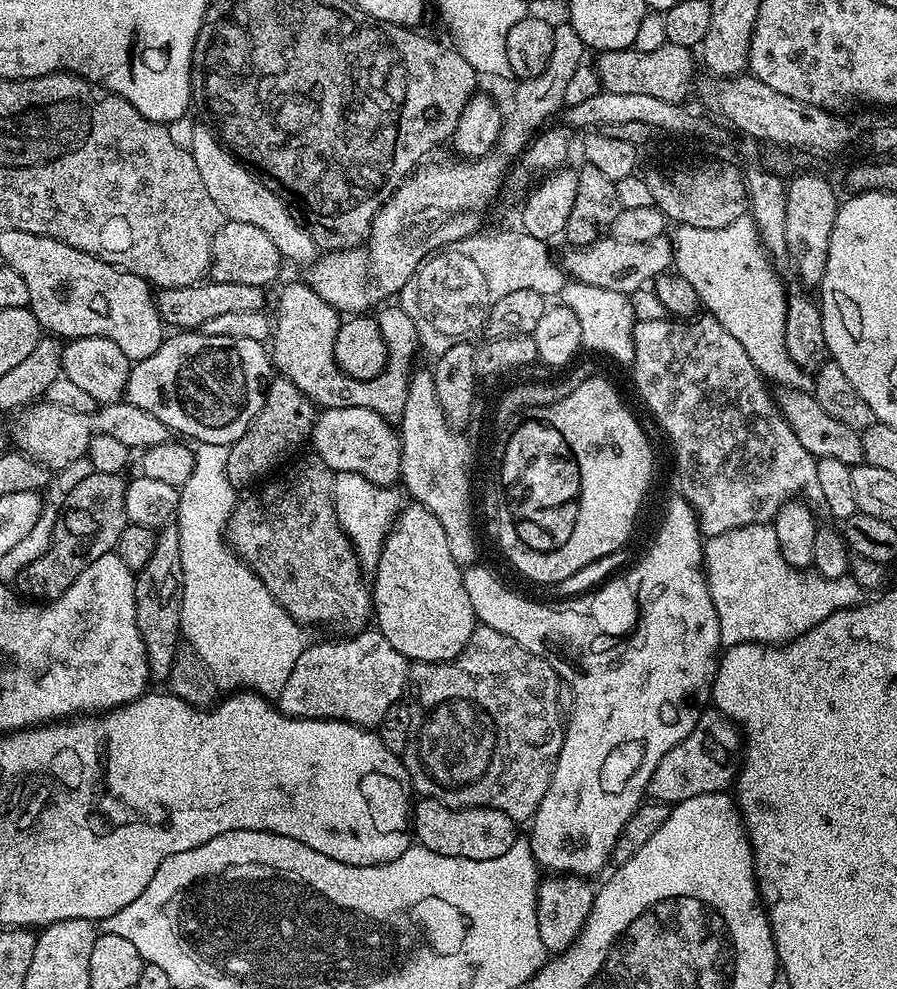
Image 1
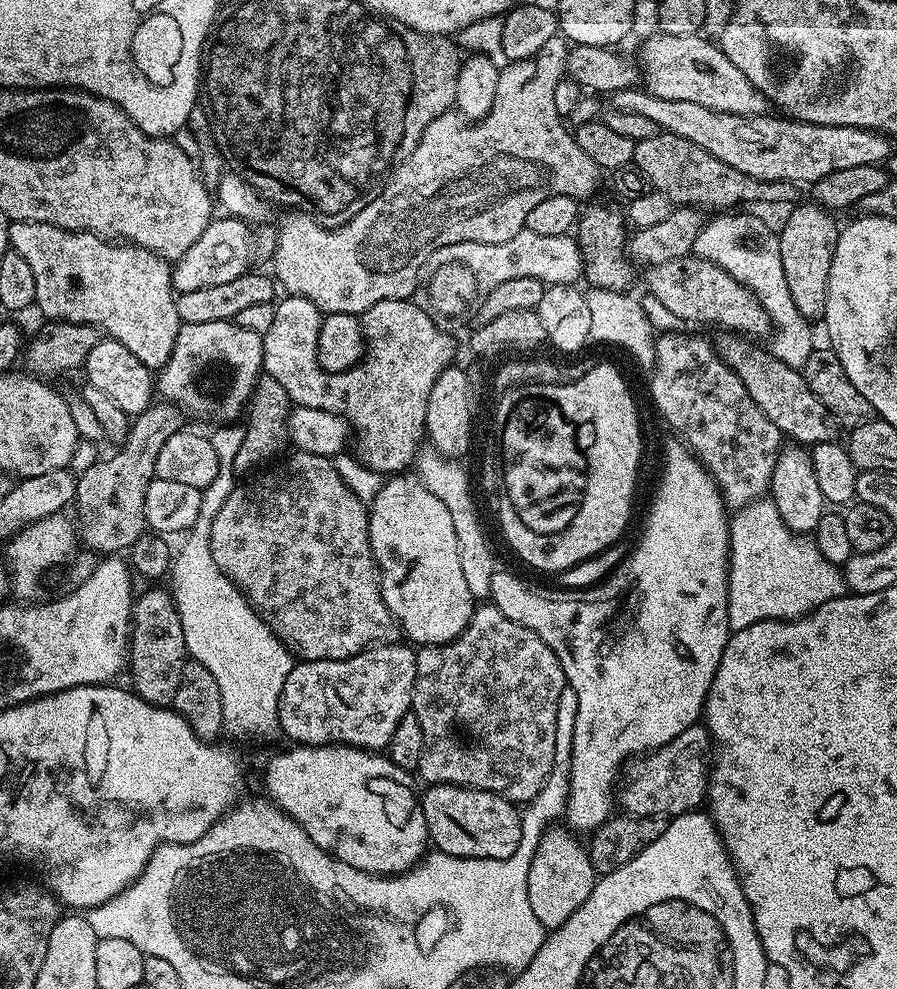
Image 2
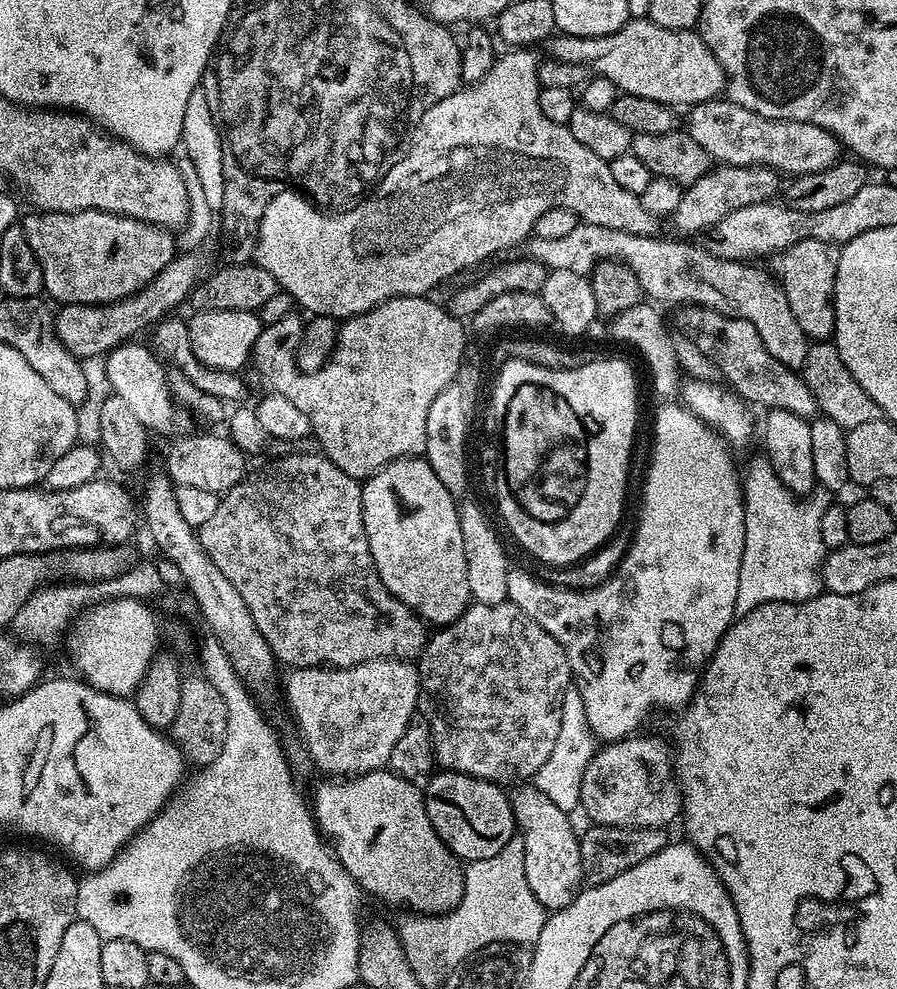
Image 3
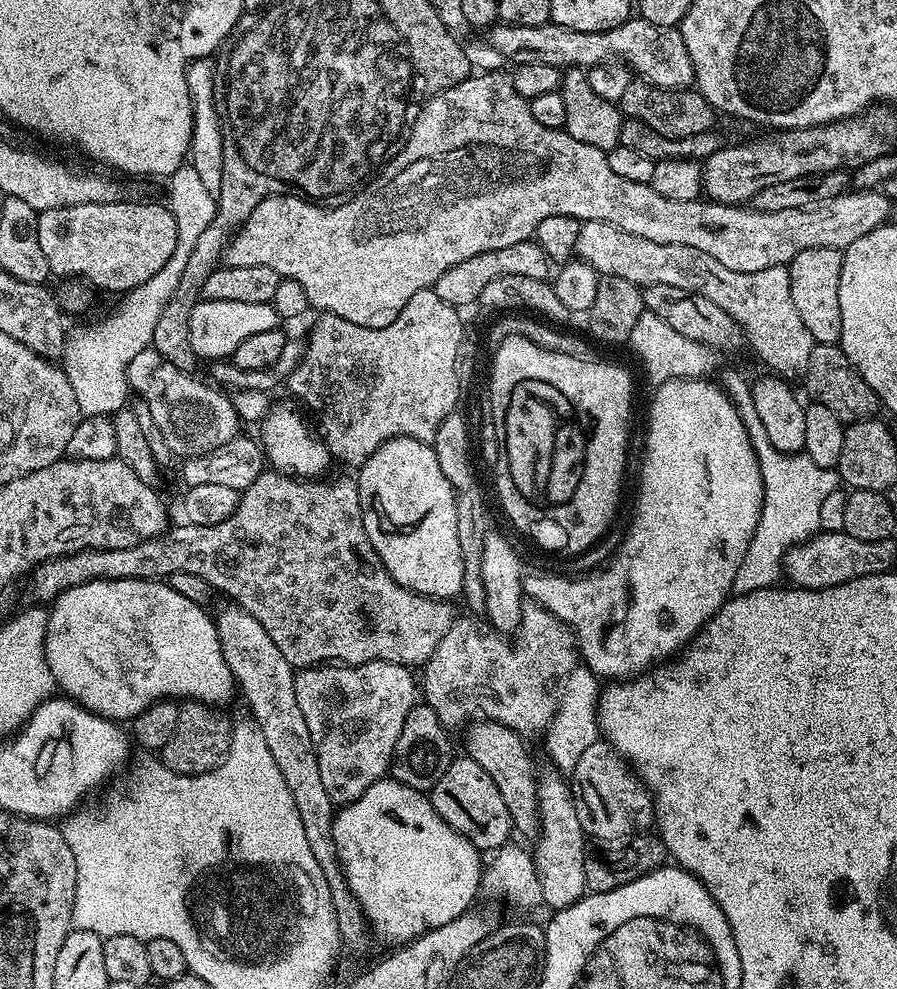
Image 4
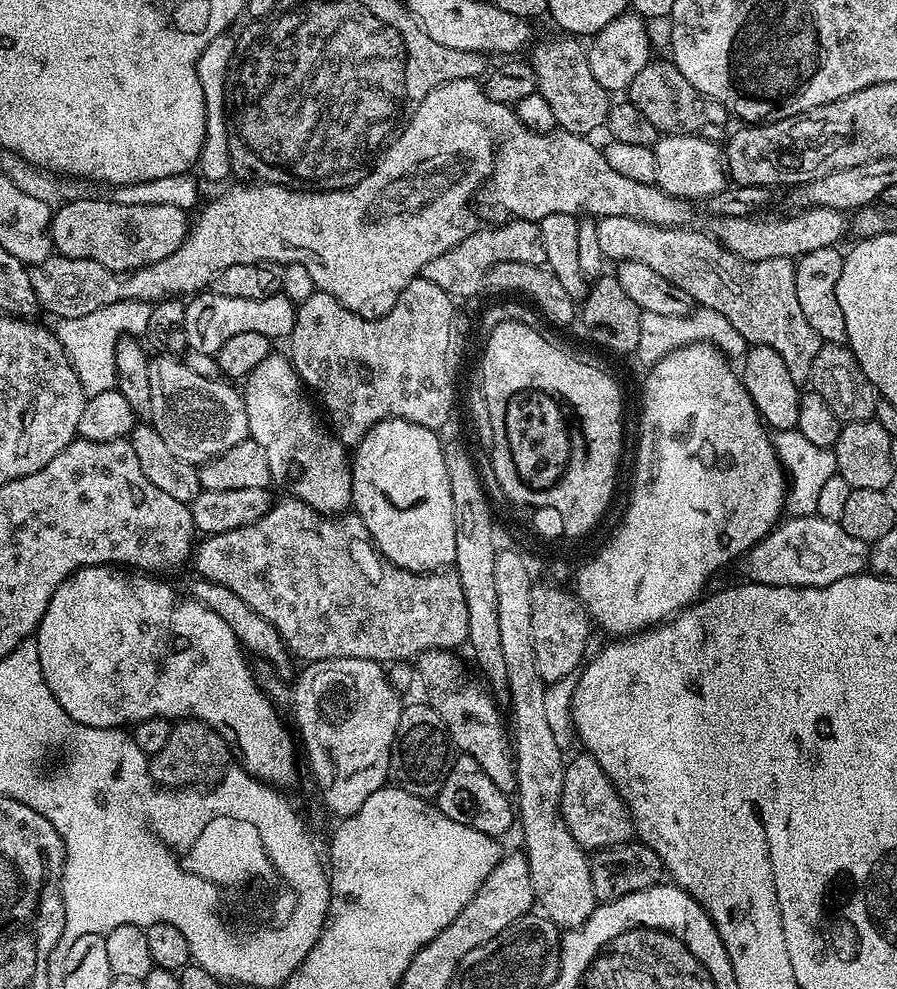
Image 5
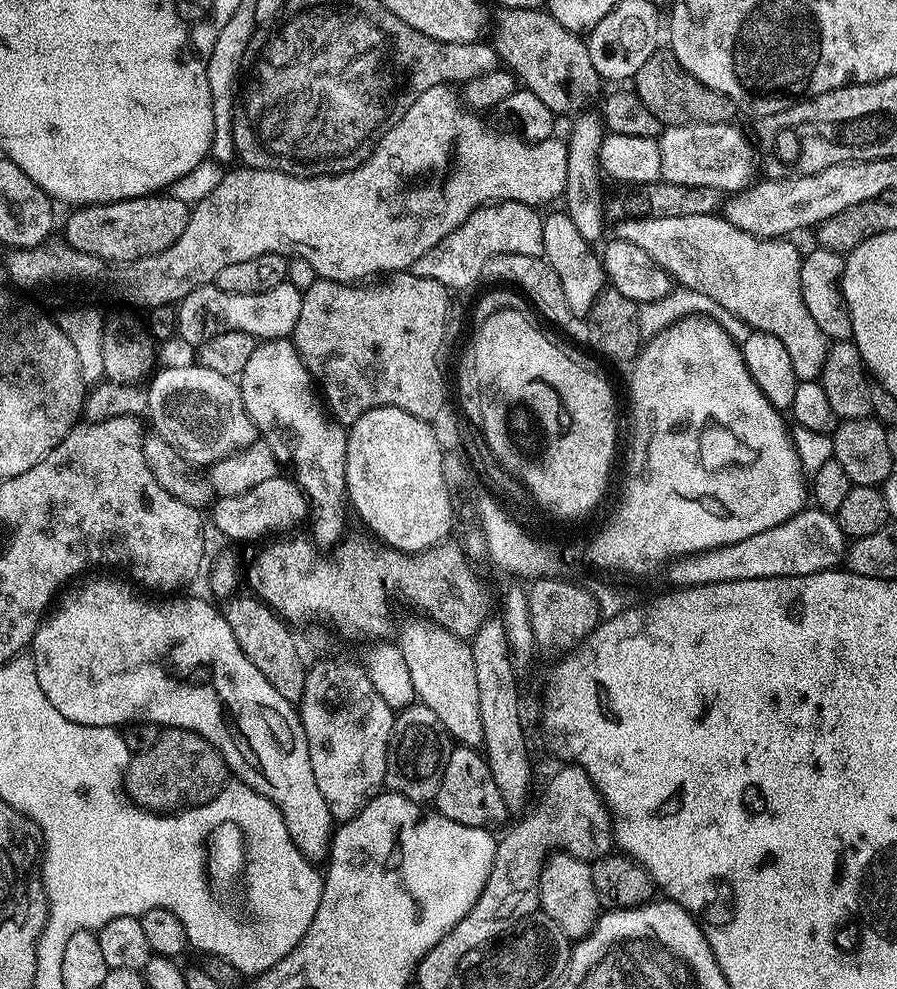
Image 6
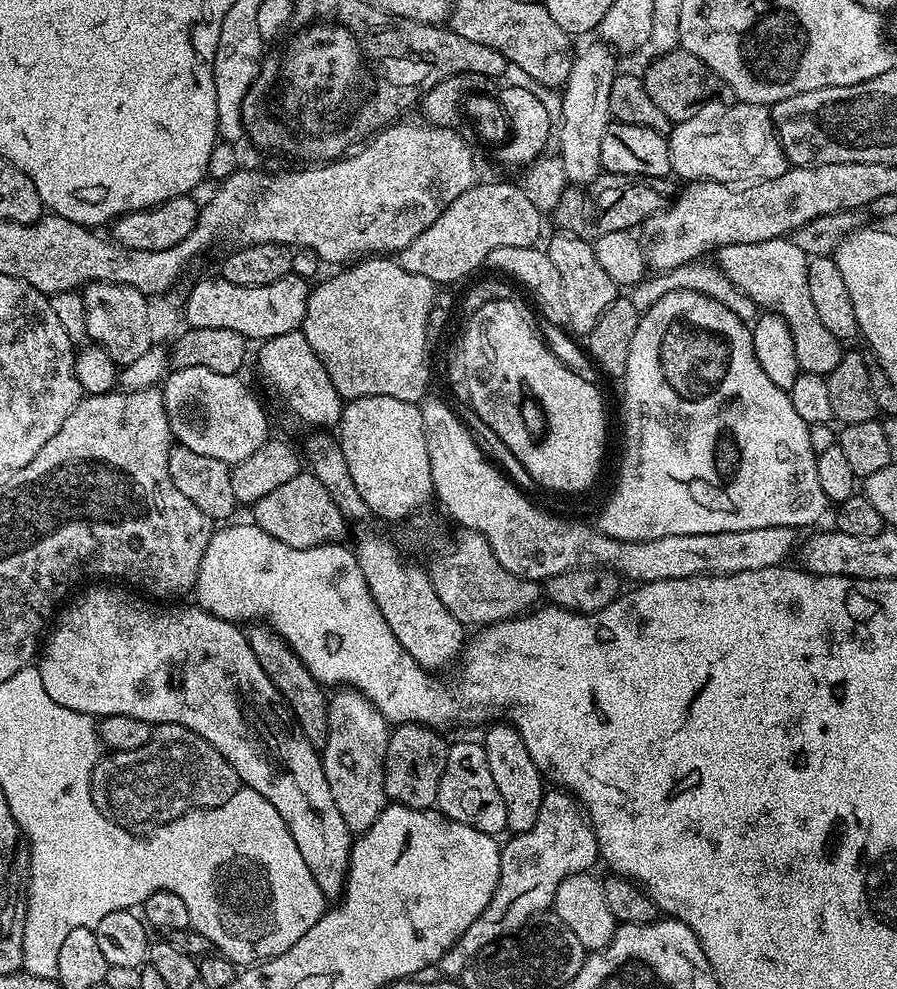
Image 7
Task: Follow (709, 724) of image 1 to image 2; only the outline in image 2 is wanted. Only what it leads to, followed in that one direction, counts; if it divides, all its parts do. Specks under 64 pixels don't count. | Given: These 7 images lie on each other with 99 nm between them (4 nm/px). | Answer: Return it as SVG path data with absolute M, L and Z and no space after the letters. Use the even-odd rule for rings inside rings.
M693 726L661 748L653 748L651 752L641 755L627 769L618 788L618 800L624 803L623 811L630 816L681 816L683 812L697 811L705 803L709 779L708 730L703 726Z

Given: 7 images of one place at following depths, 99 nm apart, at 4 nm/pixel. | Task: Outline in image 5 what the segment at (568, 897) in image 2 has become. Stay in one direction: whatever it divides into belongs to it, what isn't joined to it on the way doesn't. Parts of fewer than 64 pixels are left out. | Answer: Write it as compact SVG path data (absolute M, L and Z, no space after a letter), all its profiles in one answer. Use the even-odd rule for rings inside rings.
M442 648L421 654L414 664L419 683L420 680L424 683L429 696L427 699L442 718L453 749L457 753L474 758L474 762L482 766L482 771L490 777L494 786L498 786L498 790L515 793L516 761L505 717L504 720L500 717L495 702L491 700L493 697L487 691L484 693L478 685L464 681L464 668L456 655L455 651Z

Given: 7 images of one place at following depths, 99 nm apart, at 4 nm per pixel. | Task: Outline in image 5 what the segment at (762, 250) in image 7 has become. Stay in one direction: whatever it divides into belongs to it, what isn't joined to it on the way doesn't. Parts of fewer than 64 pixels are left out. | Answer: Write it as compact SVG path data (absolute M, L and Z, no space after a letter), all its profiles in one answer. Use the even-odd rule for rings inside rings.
M601 216L595 221L598 230L598 246L602 246L602 254L605 261L619 262L622 260L637 260L646 262L666 282L674 282L678 290L686 290L690 298L697 305L712 308L742 338L748 340L752 346L770 346L770 350L778 350L782 362L786 362L786 370L790 370L790 378L801 386L807 385L812 378L812 367L814 358L818 358L818 350L822 341L814 330L810 330L810 322L802 315L798 306L798 294L794 291L794 274L796 265L792 260L786 258L766 258L765 260L754 260L746 262L738 258L728 248L723 248L720 241L707 231L695 232L695 227L686 228L659 228L653 224L643 224L634 218L622 218L621 216Z

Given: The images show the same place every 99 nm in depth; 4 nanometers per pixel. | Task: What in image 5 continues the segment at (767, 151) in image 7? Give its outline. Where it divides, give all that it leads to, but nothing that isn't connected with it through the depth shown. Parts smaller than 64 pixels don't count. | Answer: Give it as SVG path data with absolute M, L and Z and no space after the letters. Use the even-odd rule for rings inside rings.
M704 134L695 136L661 135L654 145L656 154L656 182L666 194L678 196L689 202L703 202L718 194L718 190L729 187L730 177L721 145L707 140ZM697 200L697 201L696 201Z

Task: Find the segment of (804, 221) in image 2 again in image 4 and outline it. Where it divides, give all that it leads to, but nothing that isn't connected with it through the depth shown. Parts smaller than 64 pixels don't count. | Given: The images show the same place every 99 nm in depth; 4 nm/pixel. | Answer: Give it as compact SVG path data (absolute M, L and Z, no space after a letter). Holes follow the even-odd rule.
M839 248L802 250L802 254L798 254L798 258L787 265L790 274L790 298L794 298L798 315L817 344L839 344L842 338L842 306L838 286L842 282L844 258L845 253Z

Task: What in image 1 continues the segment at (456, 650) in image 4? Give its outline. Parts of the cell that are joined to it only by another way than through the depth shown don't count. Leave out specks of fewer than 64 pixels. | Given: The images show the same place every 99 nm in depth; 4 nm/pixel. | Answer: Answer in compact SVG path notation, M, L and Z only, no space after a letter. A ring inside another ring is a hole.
M477 626L470 634L470 642L452 660L441 664L417 664L413 663L408 669L407 691L412 692L410 707L414 713L414 731L412 740L402 753L404 769L412 780L412 787L421 797L429 800L437 800L451 808L493 808L502 810L517 822L531 821L532 815L538 810L542 798L546 798L546 790L550 786L550 778L554 774L554 766L558 762L558 754L562 750L564 733L562 731L562 709L560 707L560 684L561 679L542 657L530 654L514 638L506 638L506 634L498 634L498 630L490 630L483 626Z

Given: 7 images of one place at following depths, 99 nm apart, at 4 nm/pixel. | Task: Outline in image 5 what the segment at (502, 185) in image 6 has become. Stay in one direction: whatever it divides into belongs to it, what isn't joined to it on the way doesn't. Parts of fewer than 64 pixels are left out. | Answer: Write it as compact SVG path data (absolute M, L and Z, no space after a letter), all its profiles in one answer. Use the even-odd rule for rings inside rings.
M480 80L446 82L422 98L395 139L379 153L380 161L373 166L372 173L362 177L353 188L299 192L299 187L287 184L240 182L235 185L237 188L222 193L205 206L200 221L189 227L182 246L170 258L162 258L162 262L133 272L111 272L86 258L51 254L41 264L28 268L30 286L34 286L41 309L52 318L82 318L82 314L123 300L155 302L191 297L205 291L214 274L241 262L278 262L306 266L319 291L338 298L354 314L376 320L394 310L402 290L423 273L426 262L434 262L434 258L458 246L458 242L481 227L483 216L492 226L505 220L538 222L546 214L621 216L659 228L686 228L693 223L693 205L689 201L666 194L655 184L634 182L634 178L617 174L606 162L603 151L592 142L563 130L543 133L522 126L515 107L494 102Z

